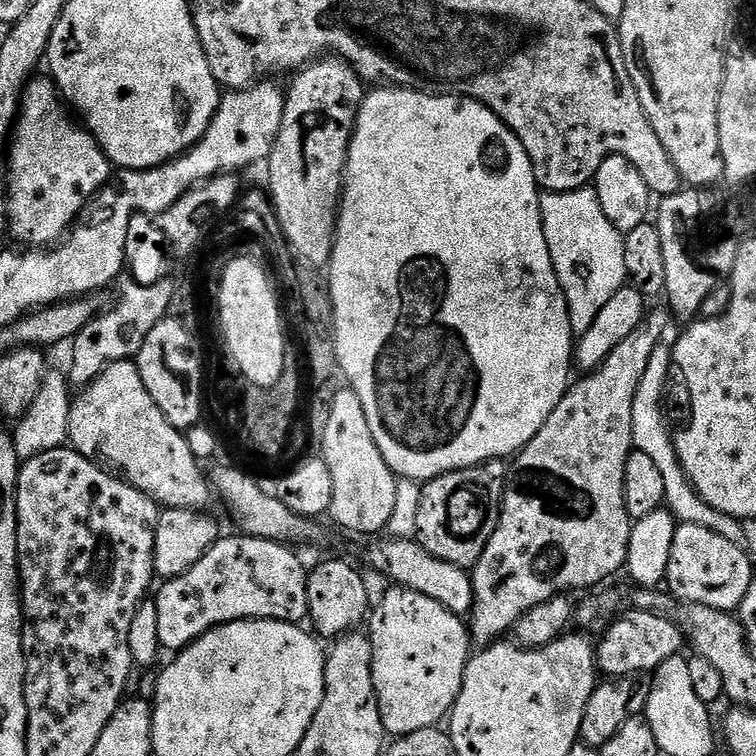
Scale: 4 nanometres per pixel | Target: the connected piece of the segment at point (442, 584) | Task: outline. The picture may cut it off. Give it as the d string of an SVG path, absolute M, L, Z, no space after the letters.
M380 539L372 542L377 542L377 544L369 546L368 560L382 575L389 576L393 585L409 588L418 594L426 594L426 598L434 598L458 617L464 618L471 613L472 578L465 569L454 566L450 562L442 562L438 558L434 558L422 545L416 543L415 539Z

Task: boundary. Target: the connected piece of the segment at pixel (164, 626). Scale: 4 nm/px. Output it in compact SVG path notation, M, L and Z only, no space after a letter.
M235 535L217 540L190 570L165 579L164 585L155 589L161 649L169 648L169 653L175 654L211 628L235 620L281 620L287 624L308 620L309 569L292 553L295 551L277 540Z

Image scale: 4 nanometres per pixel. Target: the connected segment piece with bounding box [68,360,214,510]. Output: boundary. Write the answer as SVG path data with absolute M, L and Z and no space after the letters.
M123 360L102 373L93 384L87 385L80 397L71 401L69 410L69 436L71 447L80 452L90 463L103 465L105 469L119 474L139 492L144 492L164 508L207 509L208 499L213 499L214 492L210 480L204 477L201 461L190 454L188 437L179 428L175 428L158 410L158 402L150 398L146 382L132 360Z

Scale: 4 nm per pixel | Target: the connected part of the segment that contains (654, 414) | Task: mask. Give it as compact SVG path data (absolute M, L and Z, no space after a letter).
M667 343L660 344L654 354L650 354L650 362L646 366L646 374L642 374L642 382L634 394L634 422L632 423L632 443L635 451L646 454L658 466L662 474L662 482L666 486L664 504L672 517L682 524L694 526L706 526L706 530L714 530L714 534L722 534L729 542L743 545L748 532L741 521L736 520L730 514L722 514L711 508L700 495L693 490L692 483L686 478L686 474L680 465L680 459L676 453L673 433L668 433L664 425L664 412L660 409L660 403L664 400L664 387L668 384L668 371L673 371L672 349Z

